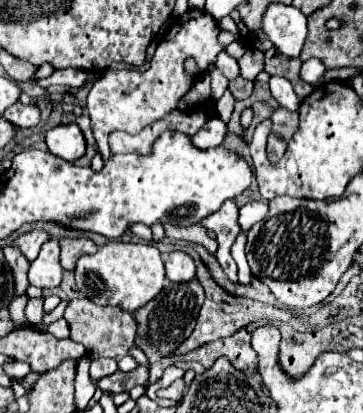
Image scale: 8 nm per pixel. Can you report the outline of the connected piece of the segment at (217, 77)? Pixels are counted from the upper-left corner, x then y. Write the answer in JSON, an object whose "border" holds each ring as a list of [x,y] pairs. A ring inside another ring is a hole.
{"border":[[[214,69],[210,73],[210,79],[212,79],[212,95],[210,95],[210,99],[218,101],[222,97],[222,93],[226,91],[226,87],[228,87],[228,79],[218,69]]]}

